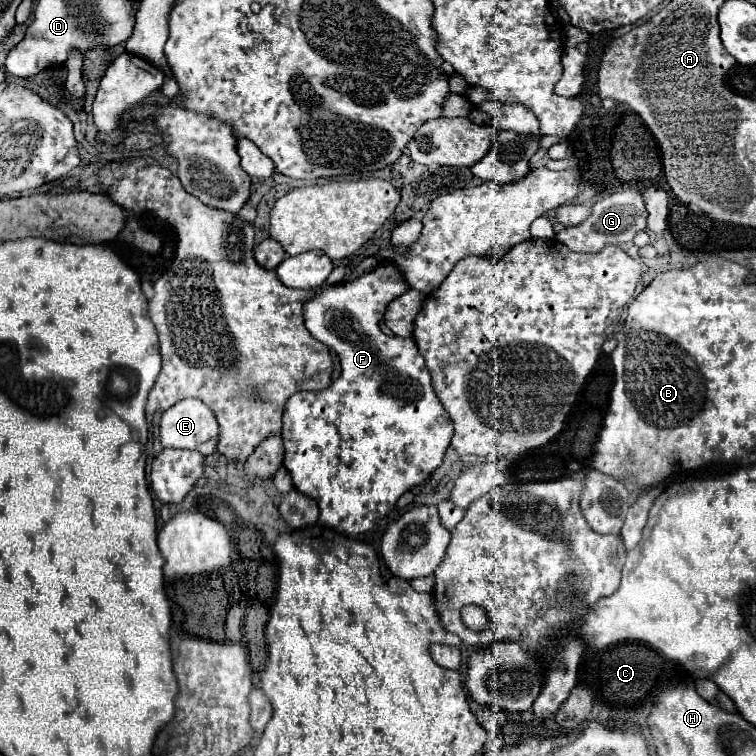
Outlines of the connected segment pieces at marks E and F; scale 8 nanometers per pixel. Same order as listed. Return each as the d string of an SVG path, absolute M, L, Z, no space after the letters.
M183 399L163 413L159 439L163 447L195 449L211 455L219 443L215 413L199 399Z
M381 261L373 271L351 283L325 285L315 299L305 303L305 325L315 339L335 349L341 361L341 375L323 391L295 393L287 401L283 413L285 467L293 477L295 489L317 501L317 525L345 537L373 529L403 493L419 487L441 467L453 435L453 421L431 387L431 377L415 339L385 335L379 327L387 303L407 289L395 265Z

